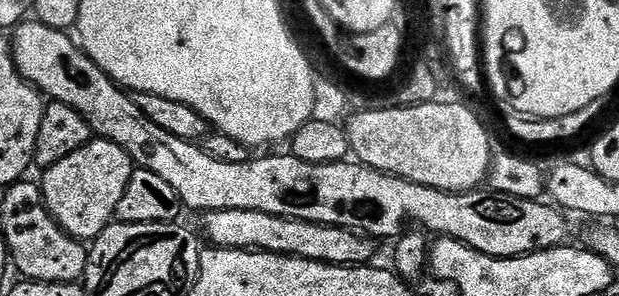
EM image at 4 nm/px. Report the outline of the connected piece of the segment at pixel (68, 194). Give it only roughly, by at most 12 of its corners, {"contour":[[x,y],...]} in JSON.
{"contour":[[96,138],[43,171],[48,213],[95,240],[116,218],[131,156]]}

